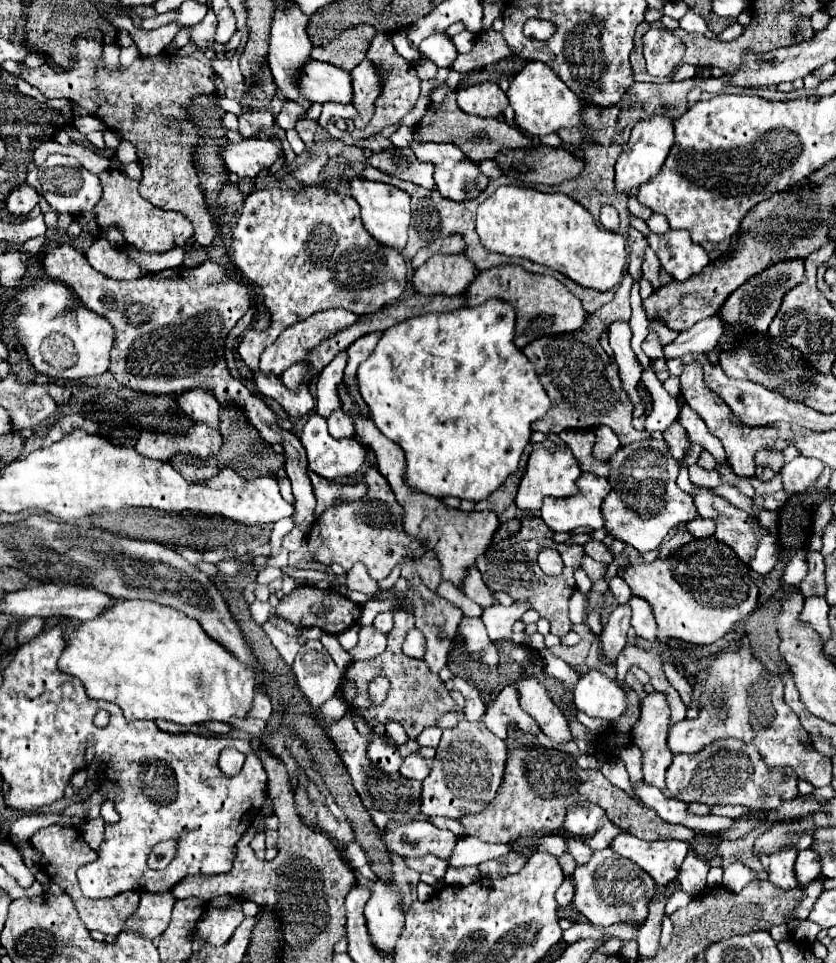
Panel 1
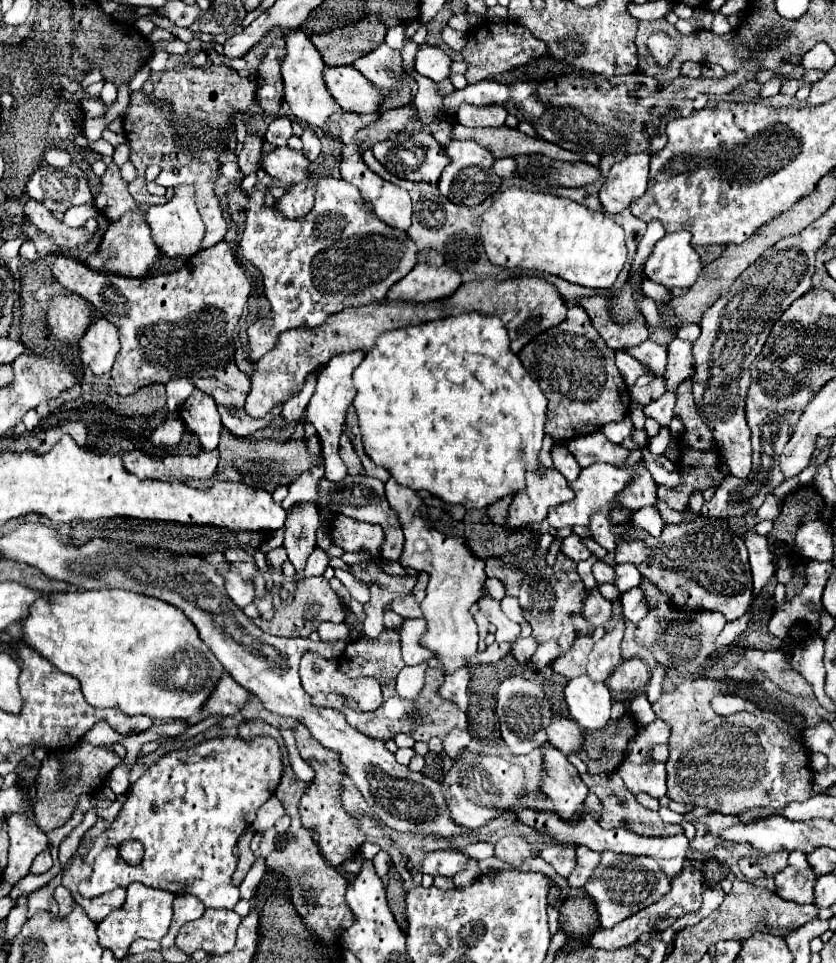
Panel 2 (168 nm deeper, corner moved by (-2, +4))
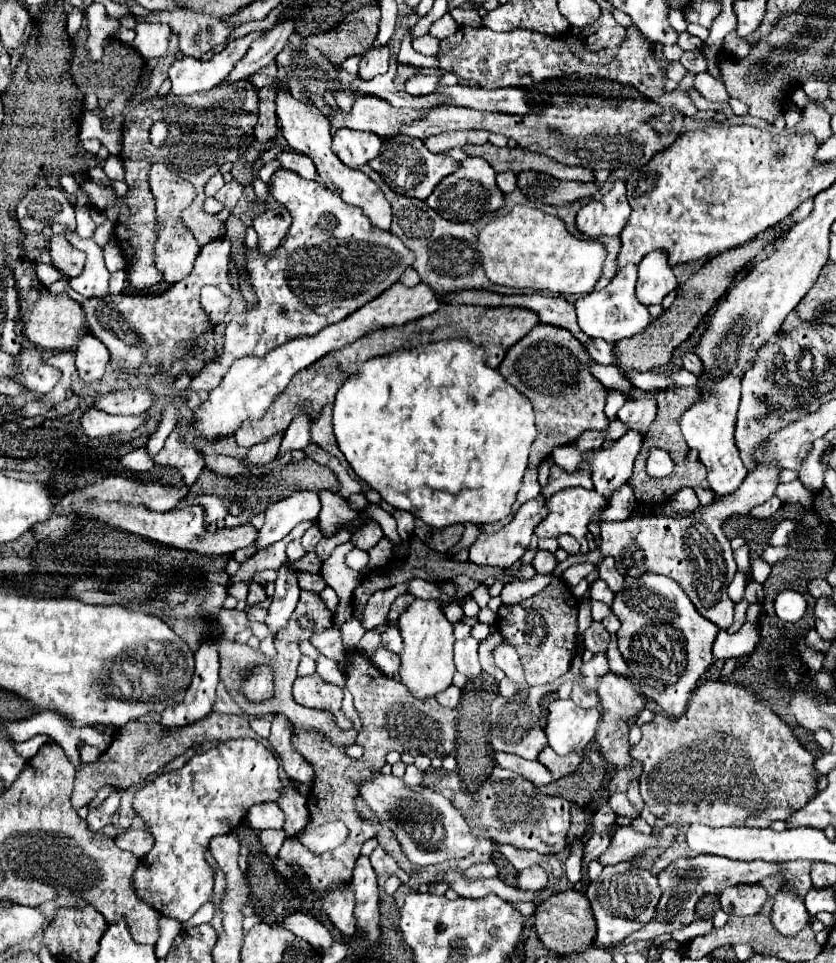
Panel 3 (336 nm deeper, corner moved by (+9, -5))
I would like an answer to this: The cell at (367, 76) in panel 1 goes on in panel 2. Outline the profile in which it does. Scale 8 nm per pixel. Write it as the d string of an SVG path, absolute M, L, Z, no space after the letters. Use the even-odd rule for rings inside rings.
M388 45L376 47L372 53L360 57L354 61L354 67L380 89L382 99L390 97L392 93L398 93L402 85L406 83L408 75L402 69L402 57L398 51L390 49Z

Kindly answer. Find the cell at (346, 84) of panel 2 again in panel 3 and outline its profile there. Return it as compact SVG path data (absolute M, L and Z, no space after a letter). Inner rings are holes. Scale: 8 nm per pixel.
M357 98L353 102L351 112L339 112L331 106L321 108L323 114L331 118L331 124L337 128L353 128L353 130L367 130L377 134L381 140L389 140L399 134L405 124L413 124L423 120L431 108L393 108L389 102L381 98Z

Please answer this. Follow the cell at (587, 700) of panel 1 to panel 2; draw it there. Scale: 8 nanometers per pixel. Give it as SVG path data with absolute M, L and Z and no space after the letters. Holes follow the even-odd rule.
M580 675L566 685L564 693L570 719L580 727L594 731L610 721L612 693L606 683L594 683L588 675Z

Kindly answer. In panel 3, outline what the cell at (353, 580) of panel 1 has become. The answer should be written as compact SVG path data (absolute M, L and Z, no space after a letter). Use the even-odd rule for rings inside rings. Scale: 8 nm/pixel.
M395 584L395 586L387 588L387 590L375 592L375 594L369 598L369 602L365 604L365 610L363 610L361 622L363 622L365 630L373 630L373 628L377 628L379 624L383 624L385 618L387 618L387 614L389 614L391 602L393 602L397 596L405 594L407 590L409 590L407 584Z

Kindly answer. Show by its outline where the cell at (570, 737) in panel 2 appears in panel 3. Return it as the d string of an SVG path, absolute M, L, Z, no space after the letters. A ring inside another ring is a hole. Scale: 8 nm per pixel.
M549 746L539 754L539 762L553 774L553 778L563 778L569 776L577 770L577 766L581 764L581 756L579 754L567 754L567 756L559 756L553 750L549 750Z

